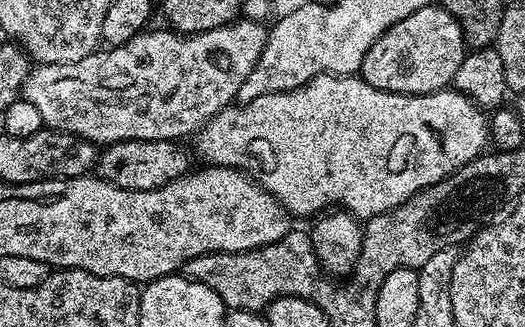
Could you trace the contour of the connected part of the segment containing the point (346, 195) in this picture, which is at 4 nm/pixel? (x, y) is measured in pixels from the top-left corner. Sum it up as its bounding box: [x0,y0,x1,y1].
[195,73,489,219]

